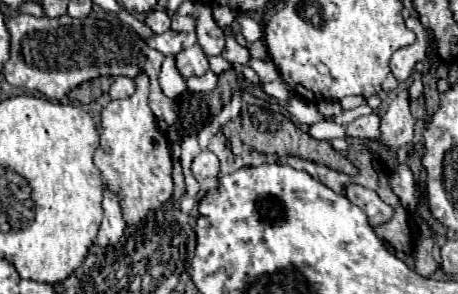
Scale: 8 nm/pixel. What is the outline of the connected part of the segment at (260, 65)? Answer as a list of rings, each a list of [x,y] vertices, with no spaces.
[[[250,58],[248,66],[250,66],[250,68],[252,68],[264,82],[276,80],[276,78],[280,76],[278,70],[276,70],[276,66],[274,66],[270,60],[254,60],[254,58]]]

